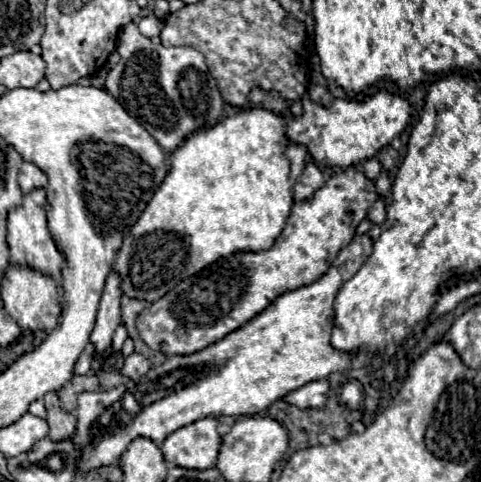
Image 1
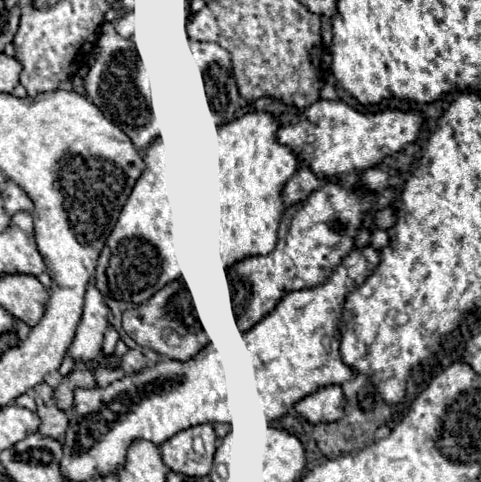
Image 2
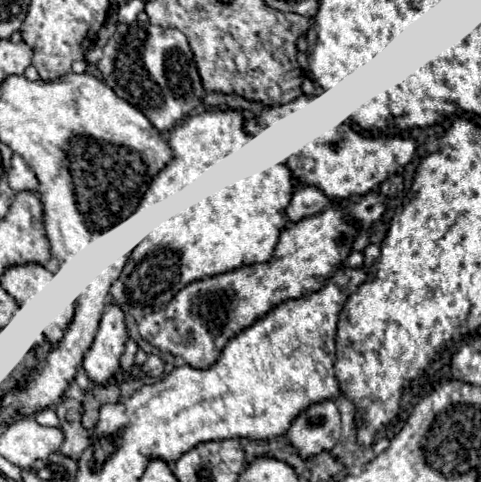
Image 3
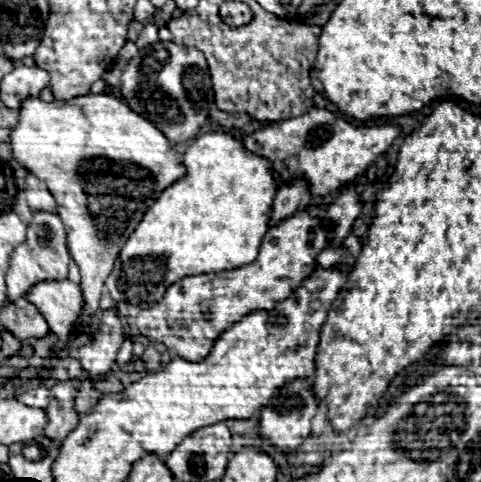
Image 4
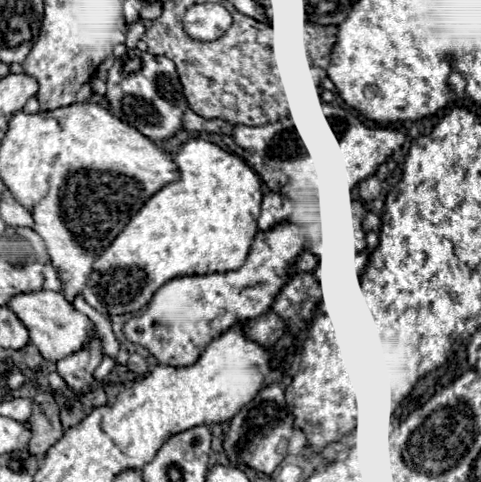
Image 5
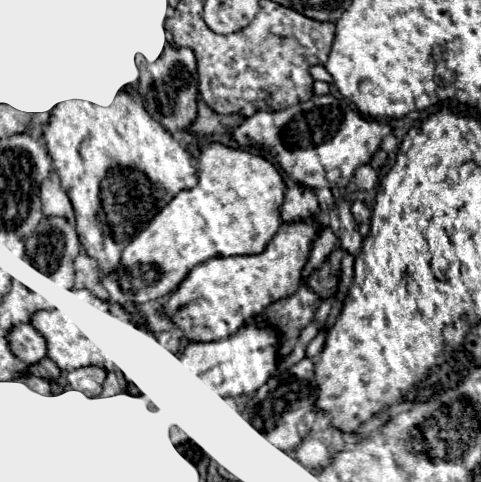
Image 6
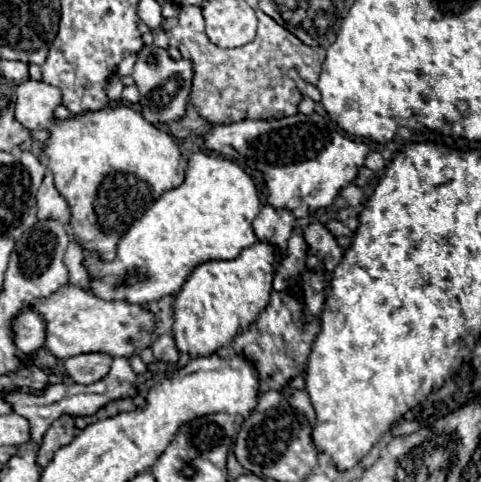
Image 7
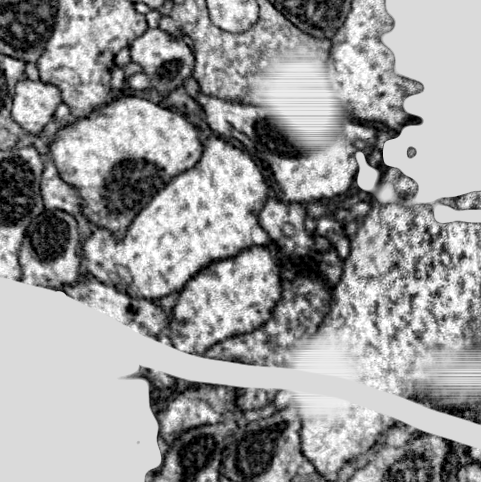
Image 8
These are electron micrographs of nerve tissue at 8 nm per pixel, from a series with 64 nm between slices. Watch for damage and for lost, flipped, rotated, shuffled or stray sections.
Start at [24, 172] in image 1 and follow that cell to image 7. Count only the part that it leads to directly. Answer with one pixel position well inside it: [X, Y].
[52, 205]

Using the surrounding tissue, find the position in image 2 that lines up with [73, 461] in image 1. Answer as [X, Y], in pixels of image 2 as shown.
[67, 454]

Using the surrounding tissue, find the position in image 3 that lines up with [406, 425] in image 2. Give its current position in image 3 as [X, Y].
[400, 437]

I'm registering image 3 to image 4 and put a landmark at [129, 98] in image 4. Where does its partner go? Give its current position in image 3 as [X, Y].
[112, 81]

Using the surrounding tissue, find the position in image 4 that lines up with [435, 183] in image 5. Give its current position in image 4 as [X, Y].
[425, 180]

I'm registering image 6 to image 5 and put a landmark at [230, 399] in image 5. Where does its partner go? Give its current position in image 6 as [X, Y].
[258, 373]

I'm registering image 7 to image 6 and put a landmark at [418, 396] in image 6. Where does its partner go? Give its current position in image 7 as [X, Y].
[408, 418]

